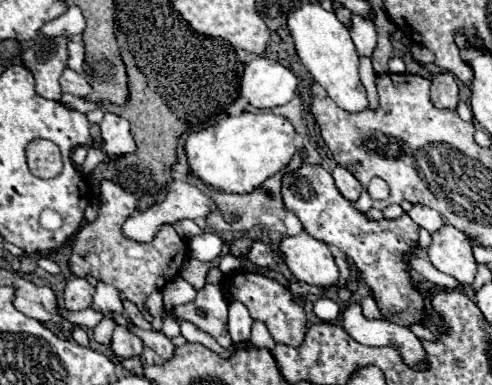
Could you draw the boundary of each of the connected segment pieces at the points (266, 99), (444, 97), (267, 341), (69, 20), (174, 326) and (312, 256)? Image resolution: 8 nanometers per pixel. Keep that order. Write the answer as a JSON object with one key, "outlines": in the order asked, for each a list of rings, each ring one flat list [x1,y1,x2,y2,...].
{"outlines":[[[256,58,246,64,240,78,240,96,254,108,276,108,290,102,296,94,298,78,278,62]],[[442,72,432,78,430,100,440,110,456,110,460,98,458,98,458,86,456,86,454,74]],[[254,320,254,326,252,326,252,338,250,338,250,342,252,342,252,346,268,348,268,350,272,350,272,348,276,346,276,342,272,340,272,336,270,336,270,332,268,332,266,324,264,324,264,322,260,322,260,320]],[[72,6,64,16,52,20,52,24,44,24,42,28,42,34,46,36,66,36,66,38,74,38,74,36,80,36,86,28,86,22,84,22,84,16,82,16,82,10,78,6]],[[168,314,168,318,164,320,164,324,162,324,162,330,160,330,164,336,168,336,168,338,174,338,174,336,178,336,180,334,180,328,178,328,178,320,172,316,172,314]],[[306,232,282,238,278,250,290,272,300,282,326,288,338,282,338,268,334,264,330,248,320,240,314,240]]]}

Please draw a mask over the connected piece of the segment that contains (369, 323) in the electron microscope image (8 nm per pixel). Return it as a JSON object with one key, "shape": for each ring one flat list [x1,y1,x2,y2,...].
{"shape":[[352,302,344,308,344,312,340,314,340,326,358,342,358,344,364,344,364,346,394,346,400,356,404,356,404,362,410,366,410,368,424,368,424,348,420,344,420,340,404,326,400,324,394,324,390,320,368,320,364,318,362,314,362,306]]}

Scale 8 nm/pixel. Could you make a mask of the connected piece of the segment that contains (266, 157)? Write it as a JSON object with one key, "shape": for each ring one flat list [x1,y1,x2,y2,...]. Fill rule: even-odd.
{"shape":[[244,112,240,116,228,116,200,132,188,134,184,152,190,174,200,178,206,186,220,192,246,194,256,190,268,176,276,174,290,162,292,154,296,152,294,136,296,132,292,124,282,116,272,112]]}

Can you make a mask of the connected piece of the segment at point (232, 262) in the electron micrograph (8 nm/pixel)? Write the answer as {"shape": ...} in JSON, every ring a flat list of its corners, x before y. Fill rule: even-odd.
{"shape":[[226,254,222,260,220,260,220,270,224,274,232,274,232,272,240,272,240,262,232,256,232,254]]}

